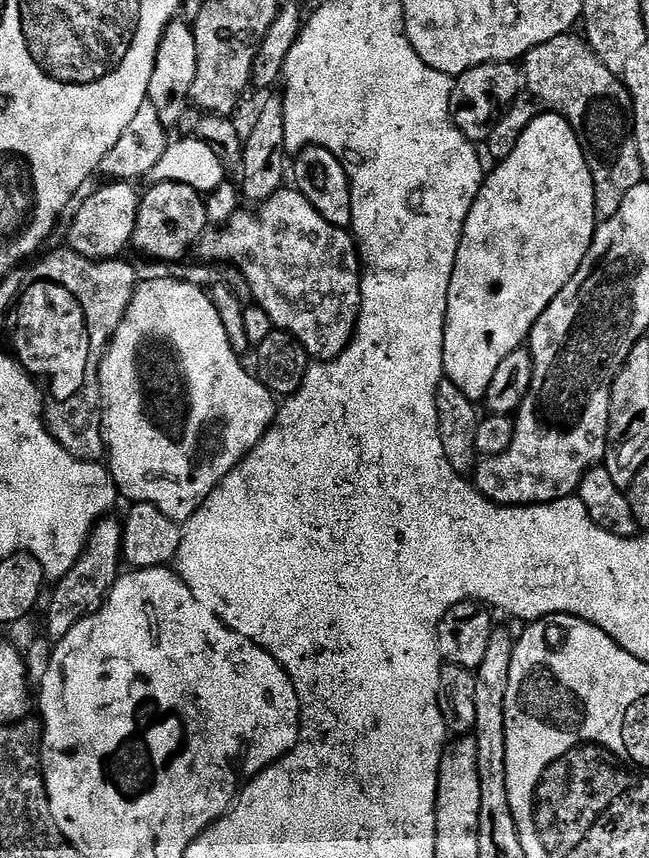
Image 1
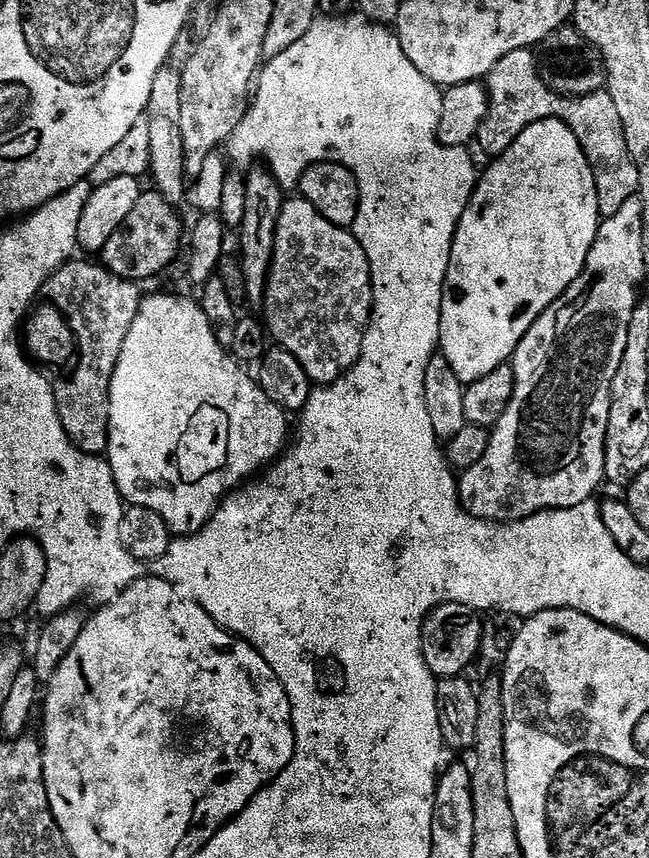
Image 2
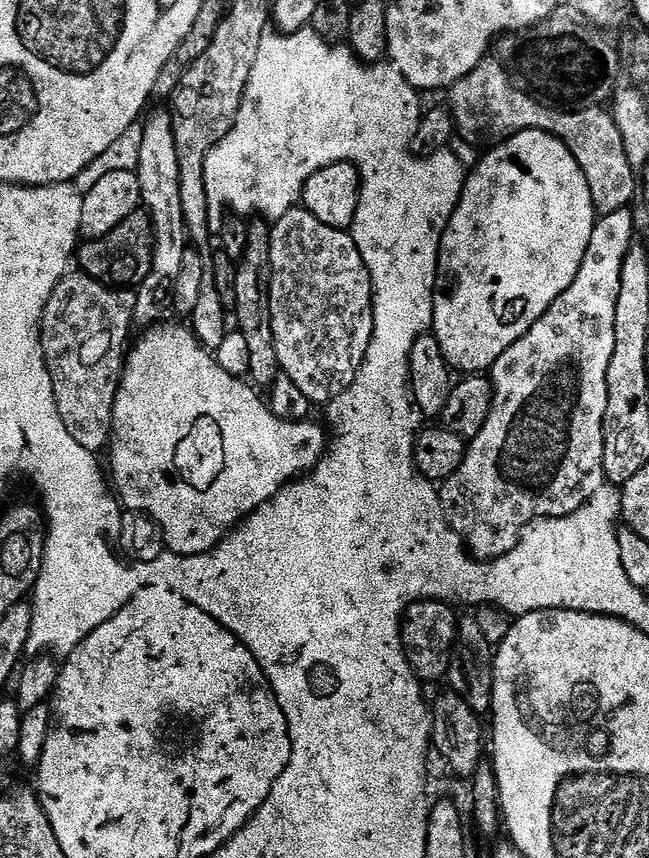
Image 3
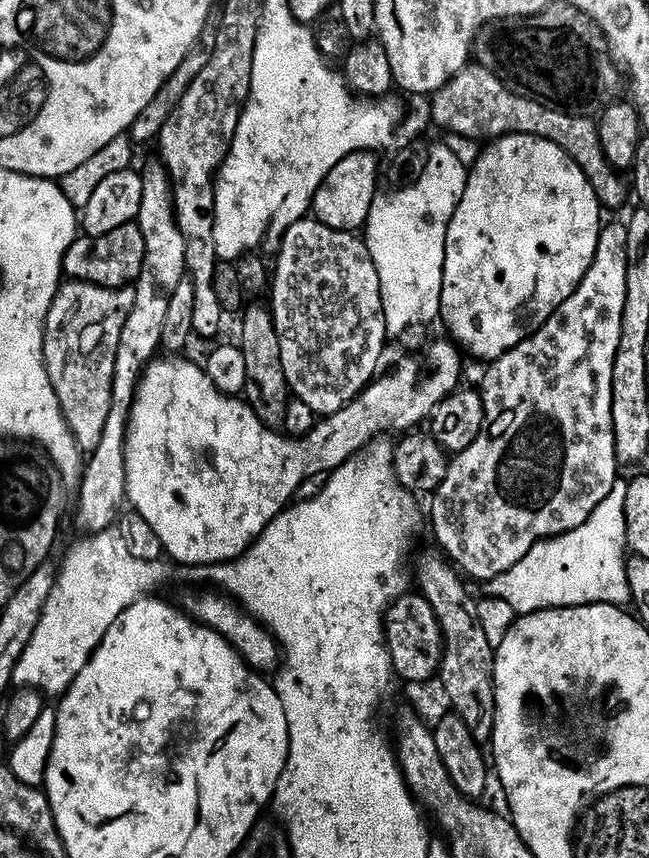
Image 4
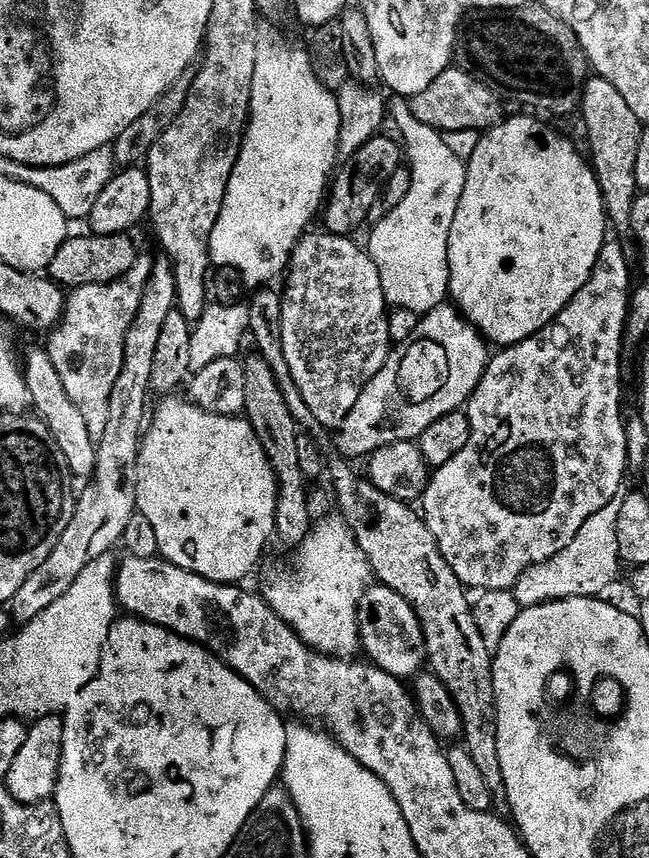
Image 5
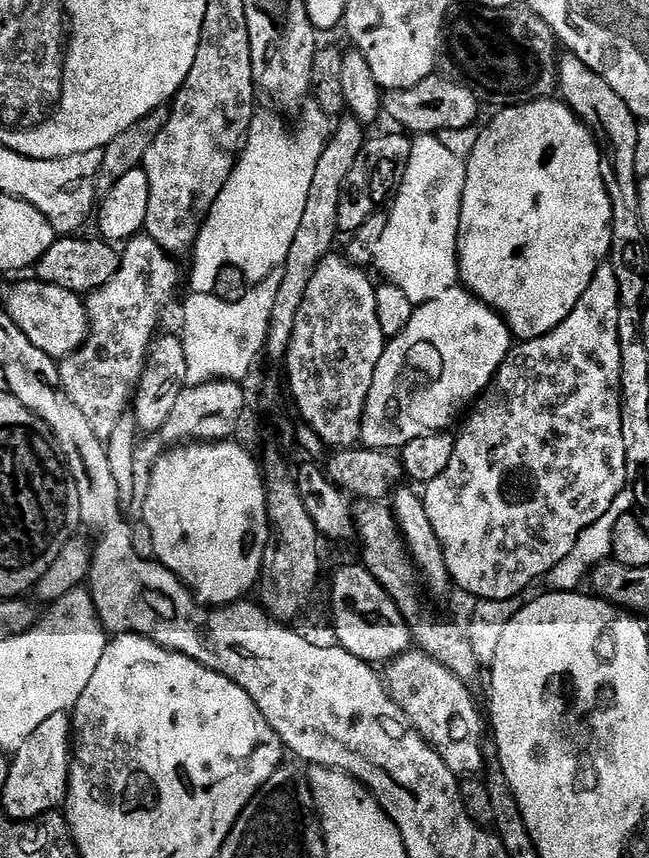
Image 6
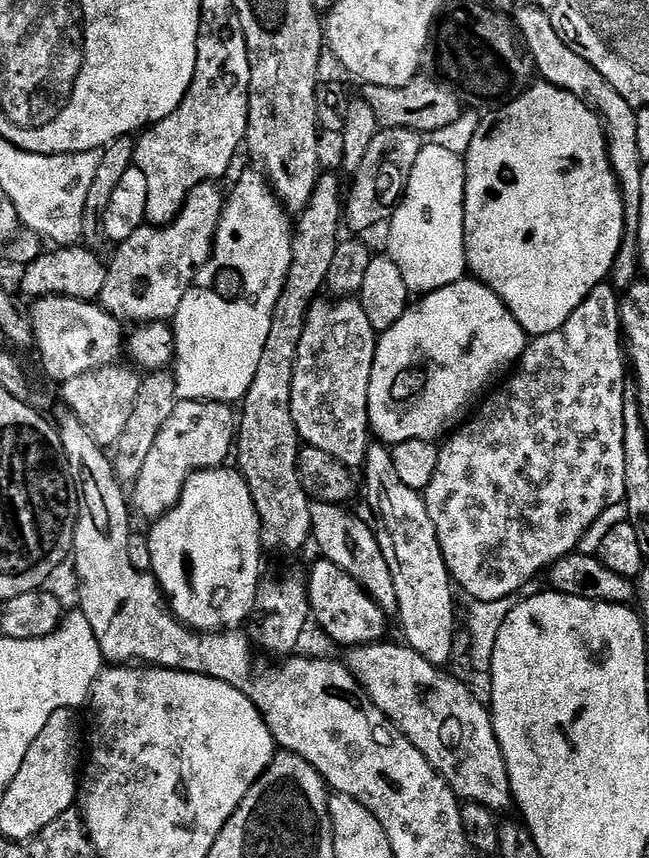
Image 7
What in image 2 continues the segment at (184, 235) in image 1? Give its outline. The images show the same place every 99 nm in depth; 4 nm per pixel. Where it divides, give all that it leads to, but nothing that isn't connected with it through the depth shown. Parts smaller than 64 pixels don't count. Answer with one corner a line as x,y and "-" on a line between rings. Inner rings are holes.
156,190
141,191
134,210
126,217
126,222
114,230
110,242
98,254
98,260
109,272
118,278
141,282
156,276
176,256
180,248
180,224
176,221
173,205

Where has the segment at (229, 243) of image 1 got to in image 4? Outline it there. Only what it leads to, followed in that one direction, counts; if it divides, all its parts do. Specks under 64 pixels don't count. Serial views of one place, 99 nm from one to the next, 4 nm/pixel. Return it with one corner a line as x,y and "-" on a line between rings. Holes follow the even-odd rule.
314,218
294,222
294,226
286,230
274,259
276,272
274,268
270,280
270,311
278,334
286,382
291,395
306,402
317,417
332,416
355,400
374,379
371,368
376,360
367,356
367,352
368,335
382,316
378,272
368,253
367,243
359,235
330,230
330,226

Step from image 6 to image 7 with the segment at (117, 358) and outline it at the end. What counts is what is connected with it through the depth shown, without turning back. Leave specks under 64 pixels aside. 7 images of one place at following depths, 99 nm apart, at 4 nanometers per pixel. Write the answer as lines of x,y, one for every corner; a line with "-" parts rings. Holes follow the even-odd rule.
216,182
199,184
184,199
180,215
163,226
134,230
130,238
115,249
108,264
106,286
102,286
99,305
121,322
143,326
173,319
186,294
194,287
200,268
212,258
218,222
224,213
225,193
-
119,363
110,364
86,374
78,374
78,378
63,381
63,407
90,430
92,437
101,446
115,445
116,439
126,430
126,422
130,422
130,413
134,410
134,402
138,398
141,377
135,371
123,372

